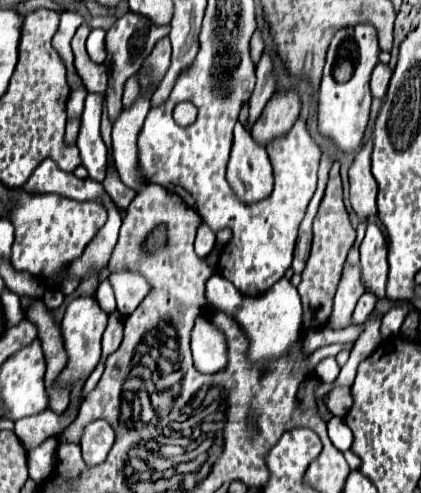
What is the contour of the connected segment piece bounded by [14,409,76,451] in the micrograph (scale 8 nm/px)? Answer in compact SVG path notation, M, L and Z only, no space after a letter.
M46 409L38 415L30 415L30 417L24 417L24 419L16 421L14 433L22 441L22 445L30 451L36 445L40 445L42 441L46 441L46 437L56 437L64 427L68 427L72 423L74 415L76 413L56 415L56 413Z

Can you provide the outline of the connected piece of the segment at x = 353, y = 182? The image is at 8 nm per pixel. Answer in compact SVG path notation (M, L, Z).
M372 139L362 145L352 167L350 167L350 203L360 219L372 217L376 213L376 181L370 171L370 155L372 155Z

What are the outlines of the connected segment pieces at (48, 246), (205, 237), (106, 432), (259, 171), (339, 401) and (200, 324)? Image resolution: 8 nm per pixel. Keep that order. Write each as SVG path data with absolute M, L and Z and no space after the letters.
M20 195L10 221L14 225L12 267L50 283L50 277L64 263L76 259L100 225L106 223L106 209L100 203L76 203L74 199L60 199L60 195Z
M202 223L200 227L198 227L198 235L196 235L196 243L194 241L194 249L196 254L199 257L205 257L210 254L210 257L218 257L218 249L214 249L216 242L216 234L212 233L212 229L206 225L206 223Z
M106 421L90 423L82 433L82 459L88 467L94 467L106 461L108 451L114 443L114 431Z
M239 121L234 127L234 147L228 163L226 181L230 183L236 197L244 203L262 201L272 193L274 185L272 163L266 149L252 141L250 133L244 131Z
M334 387L334 389L328 393L326 405L328 405L328 409L330 409L332 415L344 417L346 411L350 409L350 405L352 405L350 389L348 389L348 387Z
M204 316L196 319L192 331L194 365L202 373L220 371L226 367L226 339Z

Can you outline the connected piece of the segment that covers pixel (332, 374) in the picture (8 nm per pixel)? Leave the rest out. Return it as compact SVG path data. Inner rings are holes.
M328 357L322 360L315 368L314 375L322 383L332 383L338 376L340 372L340 367L336 361L335 357Z

